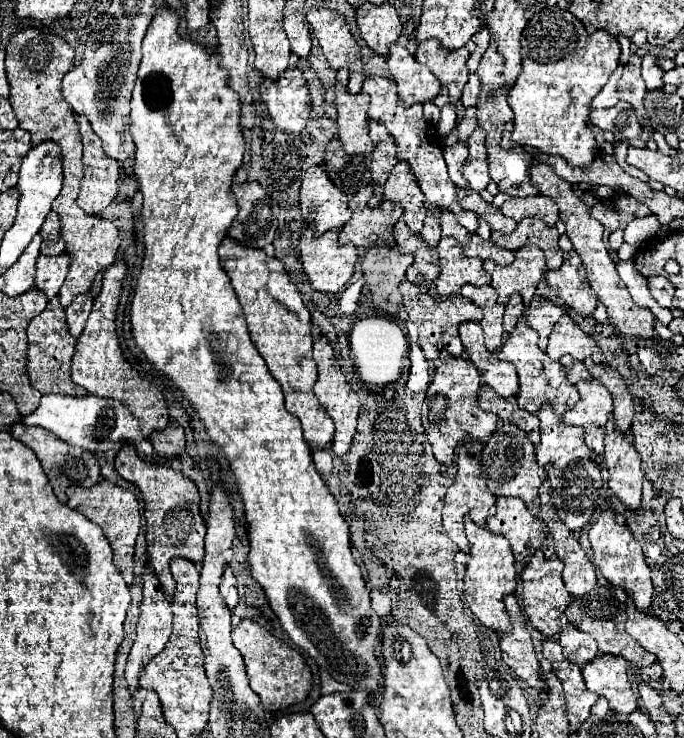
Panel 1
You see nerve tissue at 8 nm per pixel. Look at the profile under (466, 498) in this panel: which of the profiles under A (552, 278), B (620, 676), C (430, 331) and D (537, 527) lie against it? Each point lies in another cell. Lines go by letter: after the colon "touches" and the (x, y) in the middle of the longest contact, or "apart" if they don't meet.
A: apart
B: apart
C: apart
D: touches (495, 508)

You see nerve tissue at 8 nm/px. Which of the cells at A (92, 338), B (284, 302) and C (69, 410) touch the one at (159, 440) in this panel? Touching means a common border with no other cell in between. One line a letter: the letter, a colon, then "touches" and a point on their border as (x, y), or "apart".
A: touches (158, 430)
B: apart
C: touches (152, 446)

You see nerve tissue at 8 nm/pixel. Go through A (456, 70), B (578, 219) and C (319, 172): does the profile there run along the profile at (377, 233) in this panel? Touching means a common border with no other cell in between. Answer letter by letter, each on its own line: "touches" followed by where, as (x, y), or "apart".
A: apart
B: apart
C: touches (351, 214)

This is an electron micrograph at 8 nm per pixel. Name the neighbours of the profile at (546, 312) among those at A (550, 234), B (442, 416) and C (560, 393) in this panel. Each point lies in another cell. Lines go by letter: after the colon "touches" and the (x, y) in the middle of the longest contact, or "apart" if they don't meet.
A: apart
B: apart
C: touches (536, 332)

